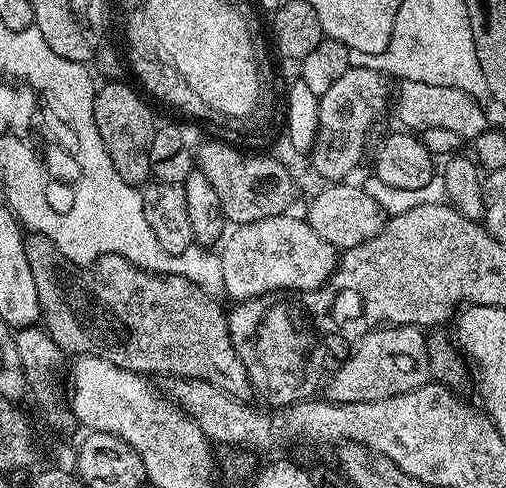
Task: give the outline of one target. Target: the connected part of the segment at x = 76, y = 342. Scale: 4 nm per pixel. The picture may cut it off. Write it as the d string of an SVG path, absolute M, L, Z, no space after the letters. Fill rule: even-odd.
M31 233L26 238L25 255L33 271L33 283L37 283L42 324L64 354L100 357L140 375L168 373L171 379L192 377L213 383L213 387L236 397L238 401L247 401L252 396L245 363L241 363L231 342L227 313L219 306L220 302L197 287L197 283L172 273L146 273L121 255L105 255L90 267L75 265L61 255L48 237L39 233Z

